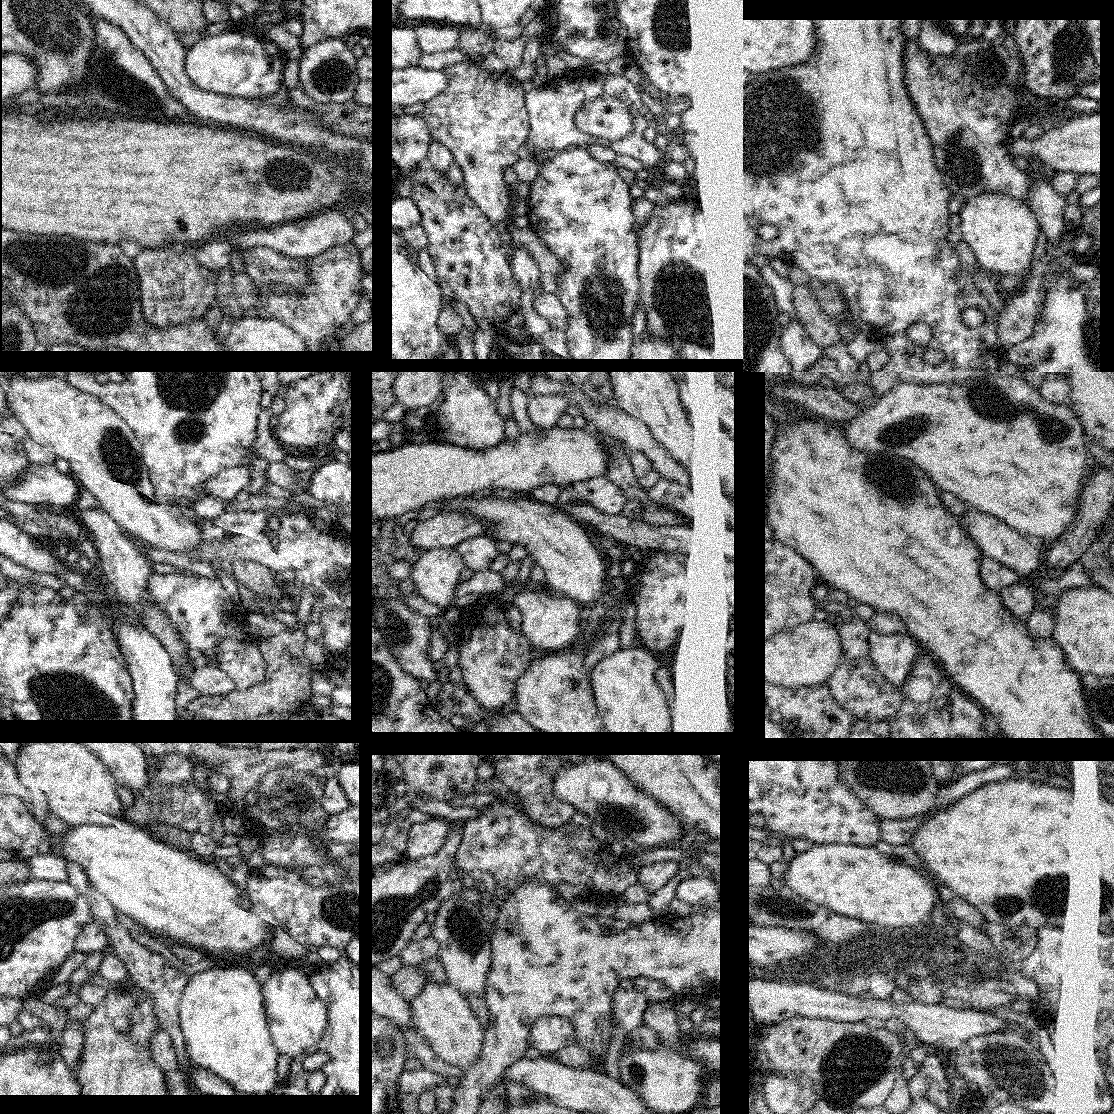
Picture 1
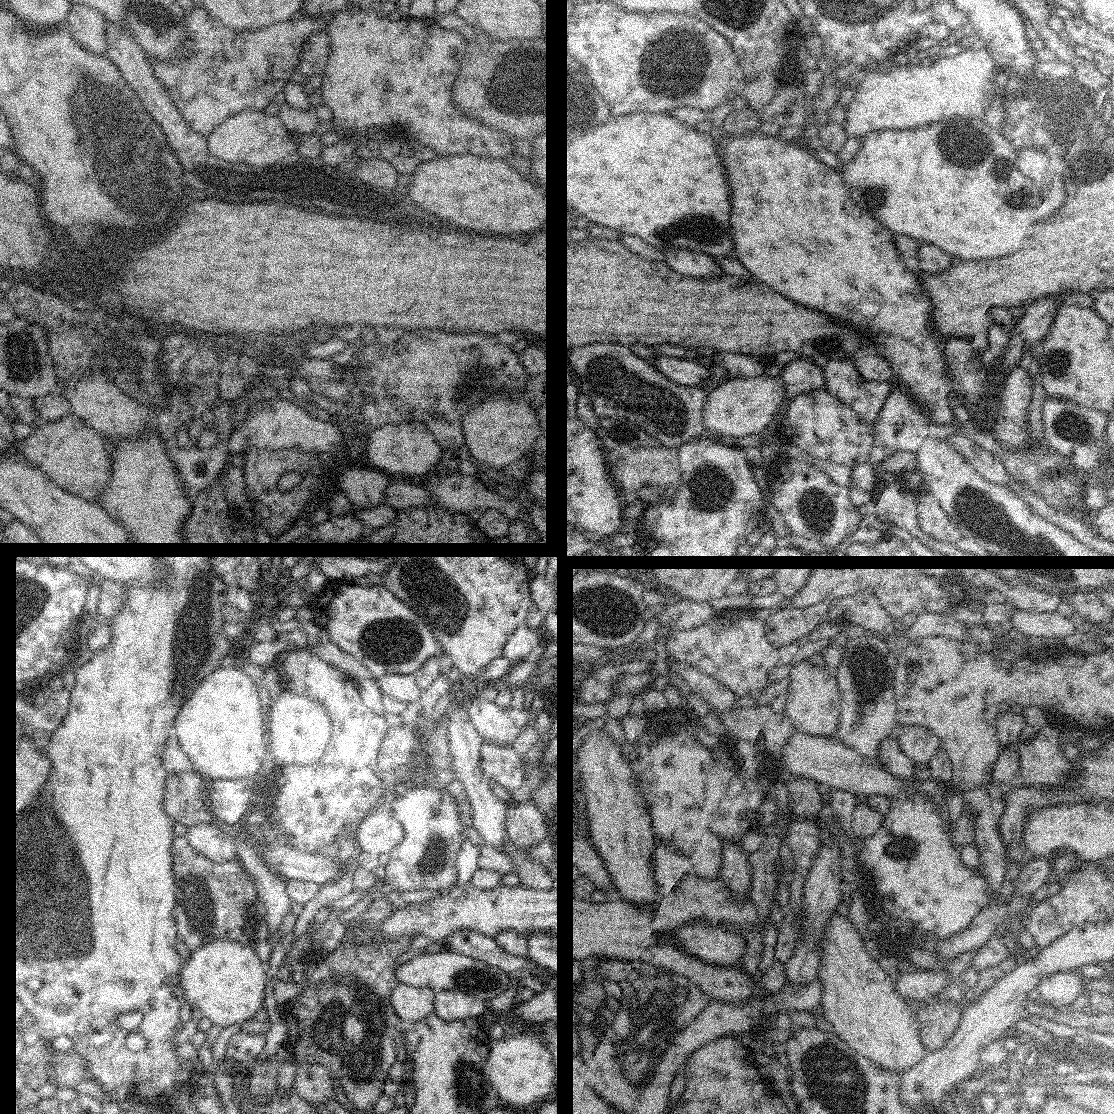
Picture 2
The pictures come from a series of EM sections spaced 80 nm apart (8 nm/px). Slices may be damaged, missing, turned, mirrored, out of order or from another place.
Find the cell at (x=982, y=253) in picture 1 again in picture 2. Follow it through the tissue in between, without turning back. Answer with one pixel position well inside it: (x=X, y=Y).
(x=226, y=981)

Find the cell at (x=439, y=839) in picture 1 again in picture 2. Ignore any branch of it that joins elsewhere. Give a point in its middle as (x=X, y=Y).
(x=794, y=573)

